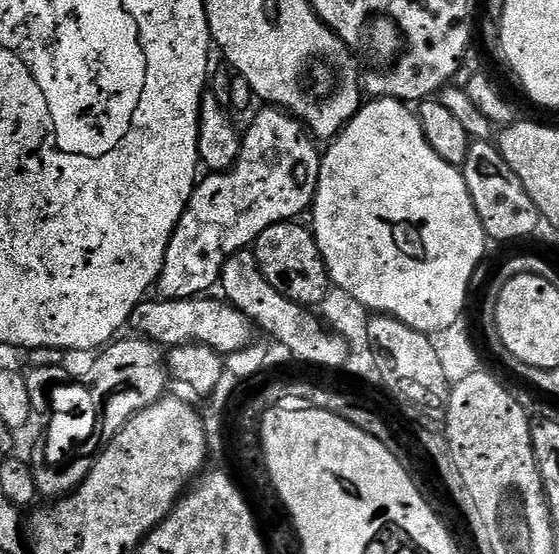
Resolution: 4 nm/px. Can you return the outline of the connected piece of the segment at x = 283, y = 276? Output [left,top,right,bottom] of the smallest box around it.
[253,220,332,307]

